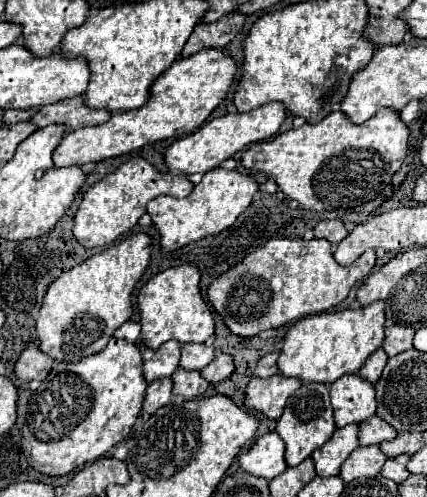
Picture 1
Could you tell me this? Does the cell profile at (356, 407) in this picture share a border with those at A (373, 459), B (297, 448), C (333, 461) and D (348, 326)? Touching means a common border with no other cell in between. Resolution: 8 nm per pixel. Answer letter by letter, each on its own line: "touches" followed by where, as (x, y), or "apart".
A: apart
B: touches (332, 406)
C: touches (347, 424)
D: touches (344, 375)

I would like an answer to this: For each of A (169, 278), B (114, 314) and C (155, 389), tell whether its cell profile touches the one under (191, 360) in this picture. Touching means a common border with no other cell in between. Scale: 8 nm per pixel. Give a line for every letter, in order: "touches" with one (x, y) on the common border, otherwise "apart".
A: touches (193, 342)
B: apart
C: apart

